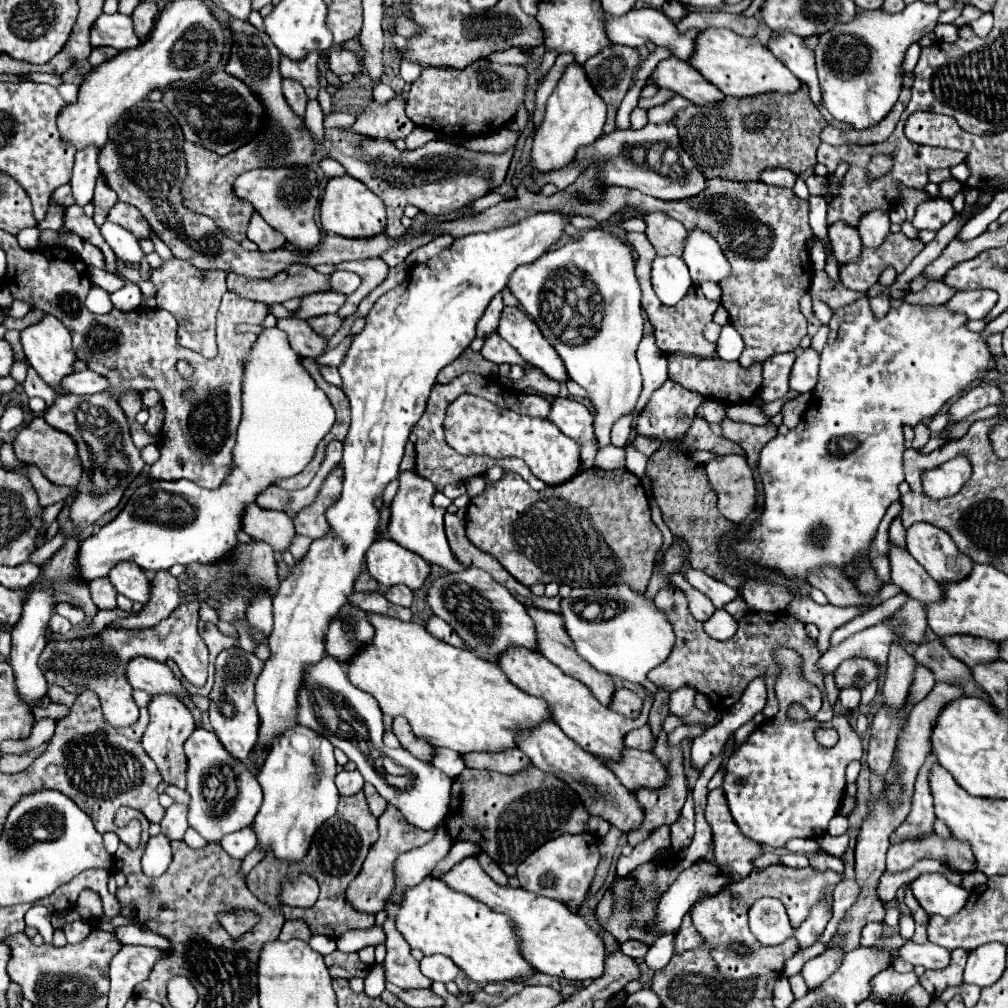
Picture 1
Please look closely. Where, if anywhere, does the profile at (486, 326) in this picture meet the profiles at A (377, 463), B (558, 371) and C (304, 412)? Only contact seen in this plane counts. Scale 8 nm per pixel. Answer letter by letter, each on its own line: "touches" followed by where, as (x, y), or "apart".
A: touches (483, 313)
B: touches (499, 317)
C: apart

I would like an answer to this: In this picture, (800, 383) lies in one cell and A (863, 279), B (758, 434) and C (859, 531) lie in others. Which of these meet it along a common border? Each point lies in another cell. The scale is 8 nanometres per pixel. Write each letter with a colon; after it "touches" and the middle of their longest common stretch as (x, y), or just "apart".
A: apart
B: apart
C: touches (818, 373)

